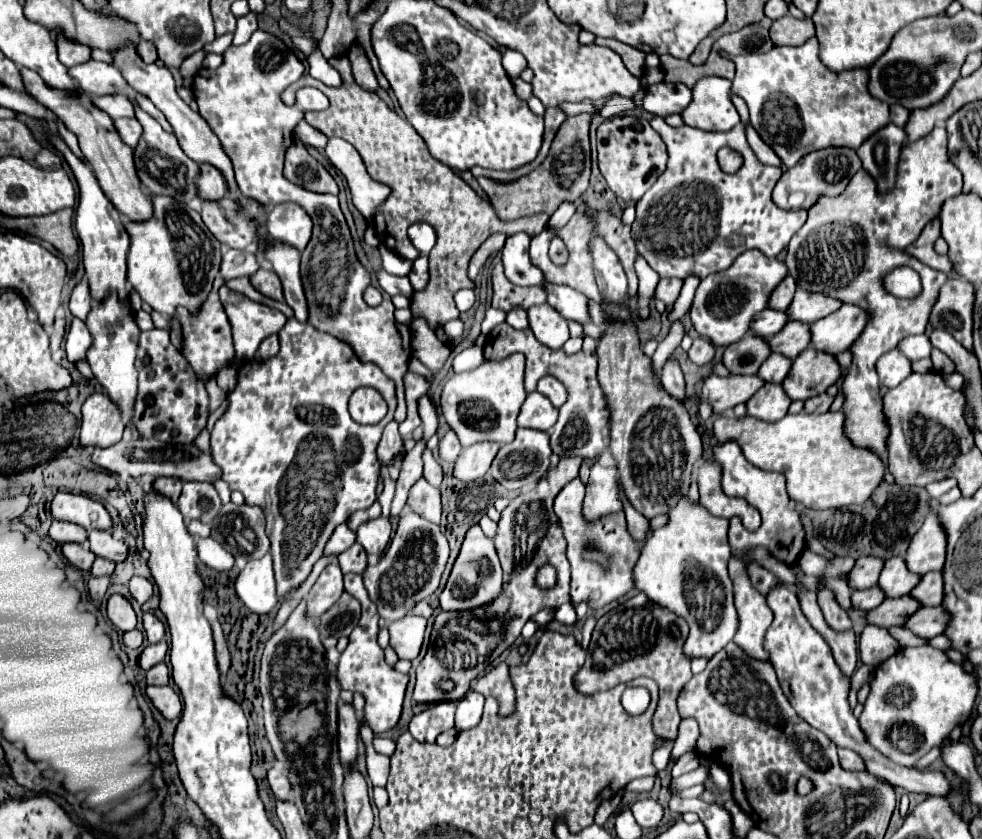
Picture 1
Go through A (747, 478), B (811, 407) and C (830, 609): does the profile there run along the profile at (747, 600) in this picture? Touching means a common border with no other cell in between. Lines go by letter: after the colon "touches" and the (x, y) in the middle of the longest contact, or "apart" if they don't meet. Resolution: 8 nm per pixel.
A: touches (748, 577)
B: apart
C: apart

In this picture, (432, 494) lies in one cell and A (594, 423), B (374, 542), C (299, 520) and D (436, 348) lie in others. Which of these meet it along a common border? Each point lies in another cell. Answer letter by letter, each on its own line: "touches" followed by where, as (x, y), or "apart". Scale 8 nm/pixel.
A: apart
B: apart
C: apart
D: apart

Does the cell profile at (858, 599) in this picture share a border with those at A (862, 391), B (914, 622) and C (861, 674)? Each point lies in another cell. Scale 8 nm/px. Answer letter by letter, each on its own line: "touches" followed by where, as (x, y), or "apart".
A: apart
B: apart
C: apart

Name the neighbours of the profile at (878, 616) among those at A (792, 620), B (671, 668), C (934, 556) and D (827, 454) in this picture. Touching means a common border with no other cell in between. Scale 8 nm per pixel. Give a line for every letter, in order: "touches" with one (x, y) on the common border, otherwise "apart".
A: apart
B: apart
C: apart
D: apart

